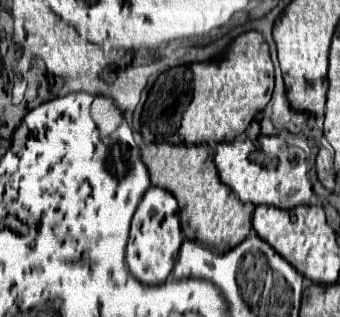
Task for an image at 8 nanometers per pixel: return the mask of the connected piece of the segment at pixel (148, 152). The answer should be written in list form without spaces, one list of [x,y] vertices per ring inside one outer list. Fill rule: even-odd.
[[[150,143],[140,147],[144,165],[148,167],[152,185],[168,189],[180,207],[182,233],[190,237],[190,227],[194,229],[194,239],[198,243],[216,247],[216,251],[226,253],[238,243],[242,243],[250,229],[250,217],[254,205],[244,205],[238,201],[232,189],[228,189],[216,173],[214,167],[214,149],[210,145],[168,145],[168,143]]]

